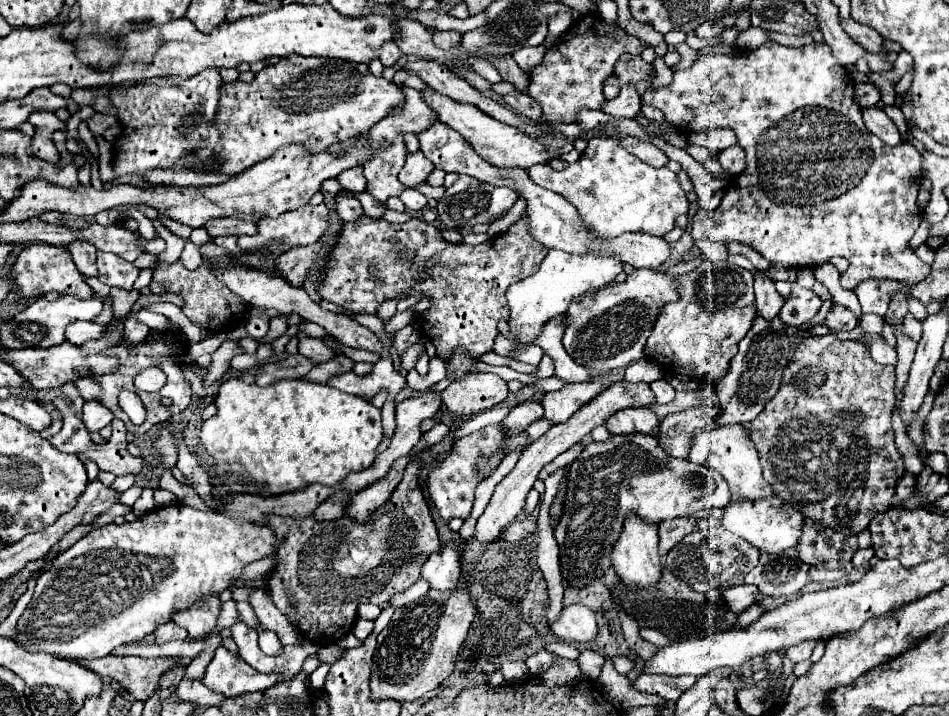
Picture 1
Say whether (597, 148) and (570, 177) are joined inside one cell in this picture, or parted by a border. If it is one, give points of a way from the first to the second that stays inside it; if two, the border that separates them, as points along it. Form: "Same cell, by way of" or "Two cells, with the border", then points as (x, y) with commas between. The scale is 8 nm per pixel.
Same cell, by way of (596, 173)

